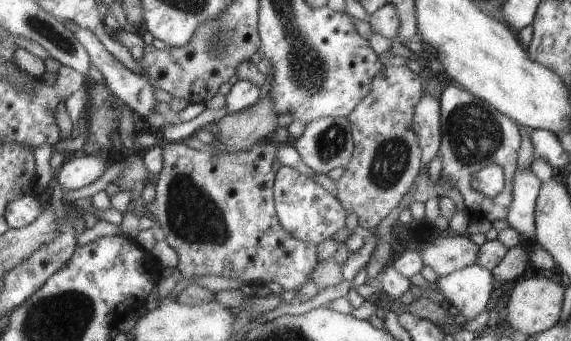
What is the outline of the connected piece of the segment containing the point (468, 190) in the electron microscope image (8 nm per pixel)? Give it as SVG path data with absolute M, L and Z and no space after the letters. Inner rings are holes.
M449 82L441 93L441 122L443 144L439 155L443 181L459 191L470 219L484 218L491 223L506 219L512 199L511 183L516 169L516 151L520 145L520 133L514 121L458 83ZM490 164L503 169L503 189L493 198L481 198L478 193L472 191L471 179L479 169Z

